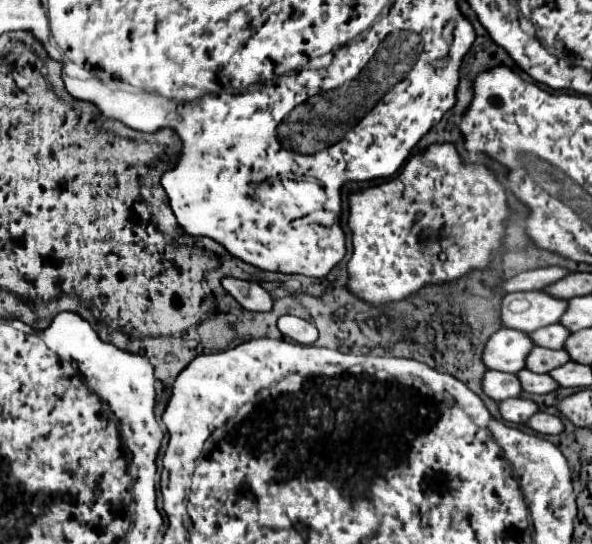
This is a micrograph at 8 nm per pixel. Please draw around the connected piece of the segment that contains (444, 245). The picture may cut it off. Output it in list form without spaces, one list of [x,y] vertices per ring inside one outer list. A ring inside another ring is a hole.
[[[433,143],[425,151],[415,153],[397,177],[349,193],[347,225],[353,233],[353,255],[347,263],[347,289],[353,297],[373,307],[381,307],[409,299],[425,285],[457,281],[467,275],[467,271],[491,263],[491,251],[497,251],[499,243],[503,243],[505,219],[511,213],[507,191],[503,183],[497,181],[493,169],[479,161],[465,165],[453,143]]]

